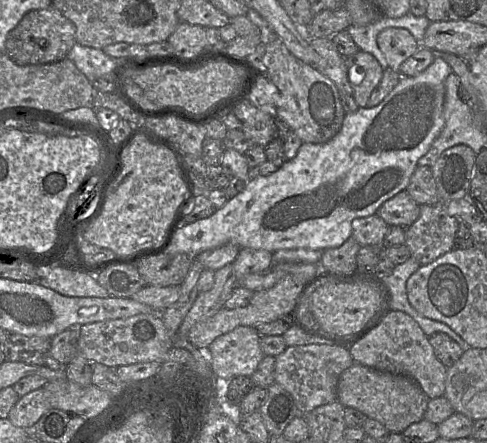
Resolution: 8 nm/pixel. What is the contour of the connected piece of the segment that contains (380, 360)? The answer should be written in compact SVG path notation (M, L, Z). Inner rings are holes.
M386 311L378 324L349 351L355 363L414 379L429 399L444 395L447 368L435 356L428 336L402 311Z

